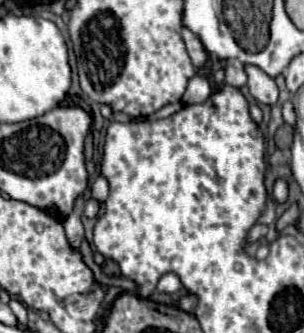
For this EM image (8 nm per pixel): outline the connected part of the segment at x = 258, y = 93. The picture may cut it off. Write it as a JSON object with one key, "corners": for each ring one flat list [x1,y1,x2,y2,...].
{"corners":[[243,66,247,76,249,76,249,82,247,82,247,88,251,92,251,96,257,100,257,102,263,102,263,104,275,104,277,102,277,84,271,76,267,76,261,68,257,66]]}

